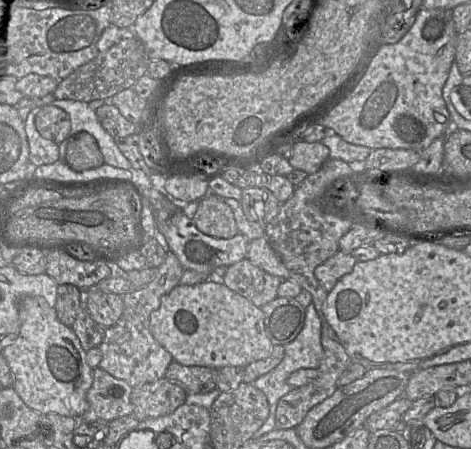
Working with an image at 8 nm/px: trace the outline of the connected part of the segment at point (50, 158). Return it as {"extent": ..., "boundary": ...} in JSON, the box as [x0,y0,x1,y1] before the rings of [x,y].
{"extent":[24,106,59,167],"boundary":[[[42,106],[34,107],[24,122],[29,144],[29,160],[32,167],[53,164],[59,158],[59,145],[44,139],[35,127],[35,117]]]}

